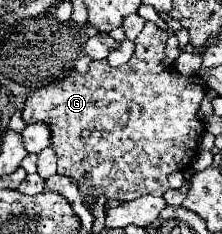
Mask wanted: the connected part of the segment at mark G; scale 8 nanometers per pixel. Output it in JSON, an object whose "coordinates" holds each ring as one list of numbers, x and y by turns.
{"coordinates":[[146,21,134,41,136,49,132,59,122,67,110,67,106,59,92,61,86,75,72,71,64,79,30,93,22,111,24,121,50,123,52,149,58,157,58,173,76,179,82,195,104,195,106,199,116,201,132,201,142,195,162,197,170,189,168,175,172,171,184,171,194,161,198,139,204,133,204,123,196,117,196,111,206,95,206,85,198,75,184,77,174,69,162,67,166,39,166,31,158,29,152,21]]}

